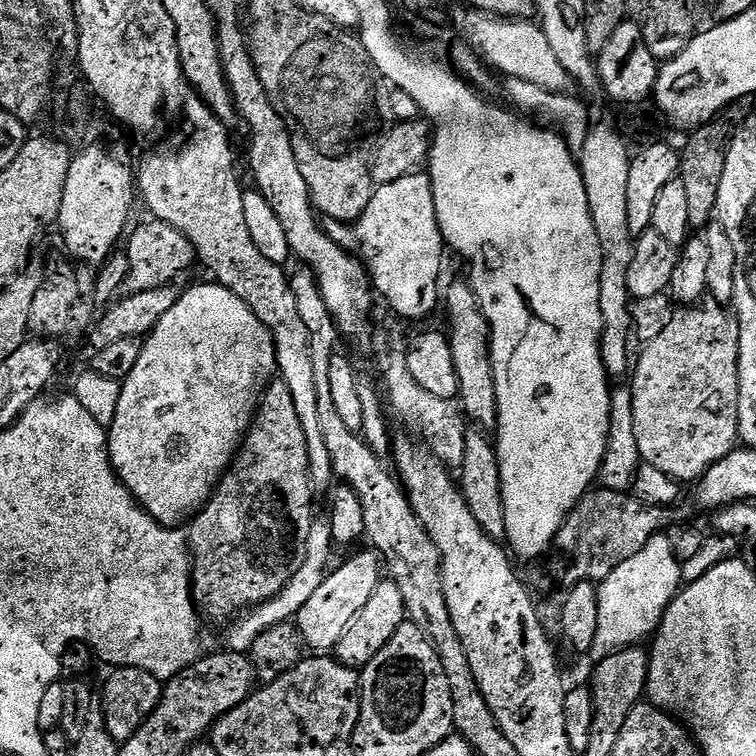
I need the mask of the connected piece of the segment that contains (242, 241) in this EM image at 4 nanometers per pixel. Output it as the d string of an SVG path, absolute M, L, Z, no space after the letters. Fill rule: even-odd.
M192 94L183 101L182 116L188 119L192 133L181 148L173 152L156 152L138 164L138 196L153 213L155 219L174 226L192 243L199 263L213 272L215 283L229 288L267 326L276 343L276 366L279 379L290 386L294 397L294 411L302 422L302 434L306 434L308 473L313 485L331 485L334 480L330 450L326 438L322 438L322 425L318 419L318 390L314 386L314 358L310 346L310 334L302 314L298 314L298 302L294 298L289 273L270 258L262 258L262 250L254 246L250 229L246 226L245 189L240 188L236 177L236 156L232 153L229 127L216 117Z

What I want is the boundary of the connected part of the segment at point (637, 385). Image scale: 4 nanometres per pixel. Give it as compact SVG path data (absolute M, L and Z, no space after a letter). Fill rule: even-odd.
M701 302L673 311L662 334L643 345L644 353L641 356L639 353L630 376L634 398L634 439L638 441L640 459L681 482L699 480L714 462L726 458L740 440L740 322L728 311L725 305L715 302Z

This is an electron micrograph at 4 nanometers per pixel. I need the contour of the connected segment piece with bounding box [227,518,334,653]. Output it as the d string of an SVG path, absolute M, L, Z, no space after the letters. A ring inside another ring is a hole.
M313 519L312 527L308 533L306 554L304 555L304 561L298 570L298 574L294 578L290 578L288 585L277 596L243 613L227 629L227 631L229 630L227 647L234 652L247 653L255 640L268 630L270 626L289 623L289 621L296 617L302 610L302 606L306 606L306 602L310 602L310 597L313 596L314 590L318 590L318 586L322 586L325 576L328 575L330 565L333 563L333 561L331 562L332 548L334 549L334 541L327 519Z

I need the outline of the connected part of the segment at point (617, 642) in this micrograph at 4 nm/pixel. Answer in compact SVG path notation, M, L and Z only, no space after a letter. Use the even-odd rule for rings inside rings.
M688 522L673 524L666 535L650 538L634 558L626 558L618 570L614 570L598 587L598 634L590 653L593 661L605 660L610 654L622 651L647 641L660 626L664 612L672 605L672 599L680 591L682 582L687 585L702 578L714 566L735 557L740 542L733 536L711 534L704 539L702 533L691 528ZM668 536L668 540L667 537ZM680 560L687 560L682 566L680 581ZM648 636L648 637L647 637Z

